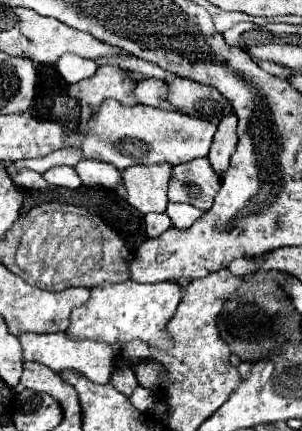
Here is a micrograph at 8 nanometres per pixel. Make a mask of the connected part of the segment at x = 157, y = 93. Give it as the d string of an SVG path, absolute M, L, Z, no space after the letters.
M168 73L166 79L142 79L142 81L138 81L134 95L140 99L142 105L158 107L158 103L166 101L166 81L170 77L174 77L174 75Z

